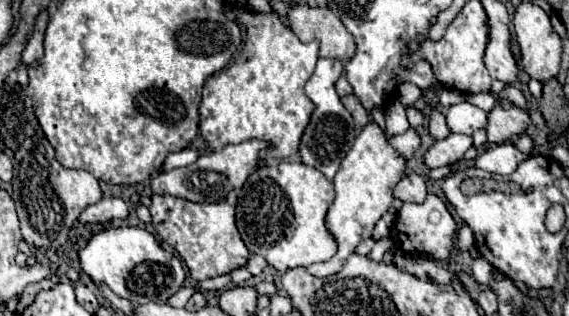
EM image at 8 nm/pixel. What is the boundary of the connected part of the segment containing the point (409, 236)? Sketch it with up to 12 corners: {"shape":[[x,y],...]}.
{"shape":[[437,194],[405,202],[391,234],[407,254],[447,264],[457,224]]}

